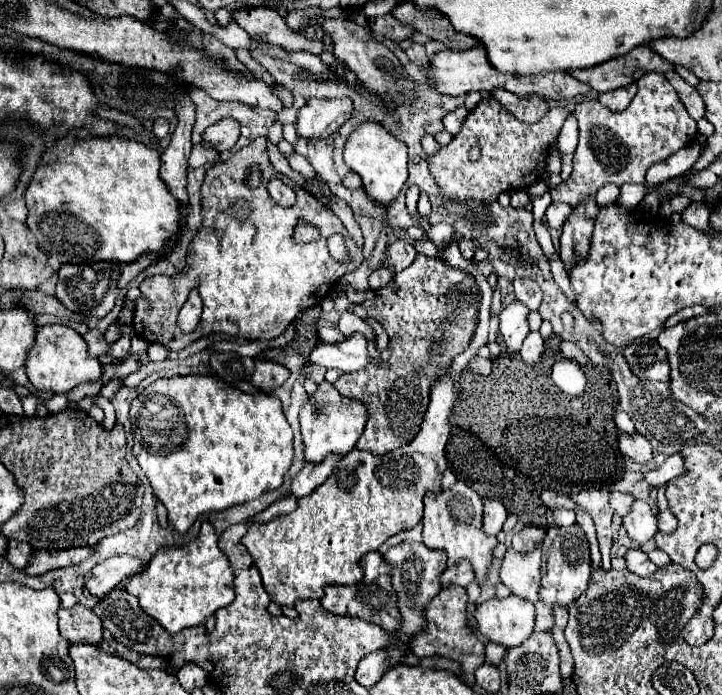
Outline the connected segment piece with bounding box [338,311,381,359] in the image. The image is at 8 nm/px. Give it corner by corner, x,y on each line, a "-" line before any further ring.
345,311
341,315
338,328
343,333
344,337
350,336
353,332
363,334
367,339
369,356
373,359
380,357
381,352
375,347
375,333
363,319
356,317
356,315
350,311

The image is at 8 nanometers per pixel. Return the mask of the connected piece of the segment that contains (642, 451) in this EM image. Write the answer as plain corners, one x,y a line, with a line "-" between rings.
620,433
618,435
618,447
624,455
632,457
634,461
646,465
650,459
652,459
652,447
650,447
650,441
640,435
640,433

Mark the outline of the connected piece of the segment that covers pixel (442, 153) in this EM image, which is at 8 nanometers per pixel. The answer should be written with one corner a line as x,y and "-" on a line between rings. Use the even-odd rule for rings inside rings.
494,97
482,99
476,109
468,113
462,129
454,135
454,139
428,157
428,169
438,185
440,195
454,203
468,199
478,203
492,203
500,193
512,193
534,185
546,173
546,157
550,145
556,143
566,117
568,109
554,107
542,117
540,123
528,125
518,121
-
472,147
480,147
478,161
470,161
468,157
468,151

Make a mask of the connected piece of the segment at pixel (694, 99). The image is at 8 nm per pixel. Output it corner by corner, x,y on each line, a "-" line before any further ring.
674,71
666,73
666,79
668,79
668,81
672,83
672,87
678,91
678,95
680,95
680,99
682,99
682,103
684,103
688,115
694,117
696,121
702,119
702,117
704,117
704,105
702,105
702,99
700,99
698,91
696,91
692,85
688,85
688,83
686,83
678,73
674,73

